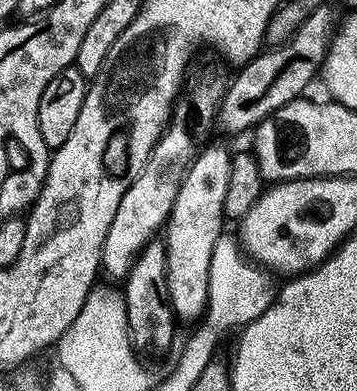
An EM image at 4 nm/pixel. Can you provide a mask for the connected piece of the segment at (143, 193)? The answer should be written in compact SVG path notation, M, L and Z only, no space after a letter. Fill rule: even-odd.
M214 64L203 70L202 80L196 81L190 88L190 112L184 113L183 116L175 115L171 119L166 131L158 139L158 145L154 147L145 170L134 179L132 186L128 186L124 198L120 198L120 206L116 206L116 218L112 218L112 226L108 226L108 234L102 247L101 271L105 275L107 272L112 279L118 282L125 281L138 251L163 231L179 187L179 181L176 176L174 178L170 167L195 151L194 131L197 128L208 127L215 119L228 87L225 79L218 80L221 76L221 70Z

